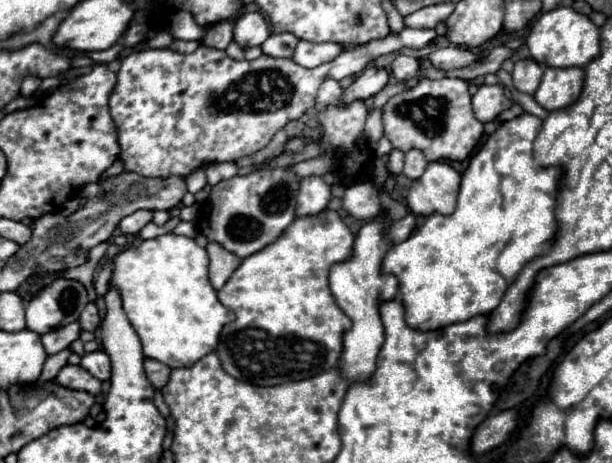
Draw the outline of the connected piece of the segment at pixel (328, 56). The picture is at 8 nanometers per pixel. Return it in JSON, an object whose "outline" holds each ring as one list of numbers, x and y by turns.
{"outline":[[300,40,298,46,296,46,296,52,294,52,294,62,304,66,304,68,316,68,324,62,332,62,336,56,340,56,344,52,344,46,340,44,332,44,332,42,326,42,326,44,312,44,312,42,306,42,306,40]]}

